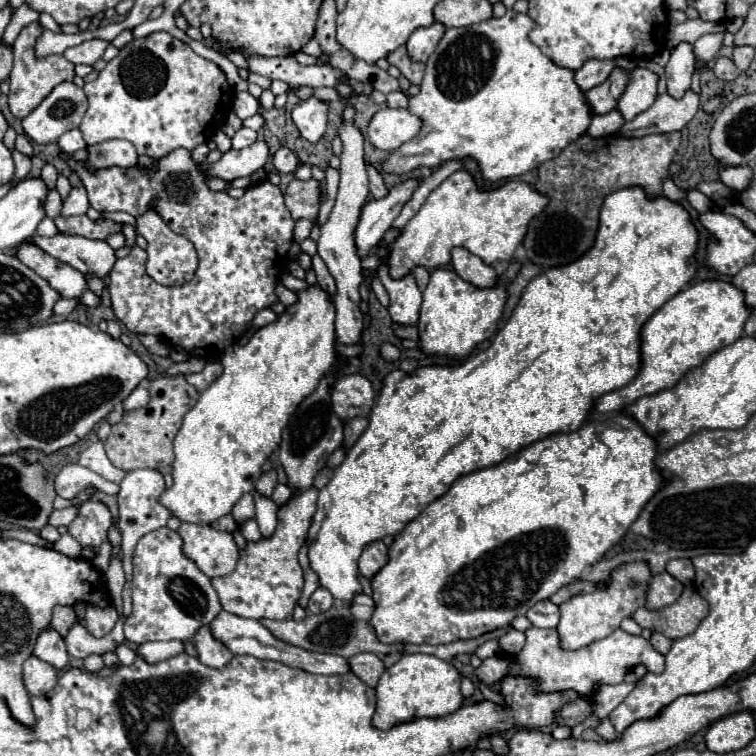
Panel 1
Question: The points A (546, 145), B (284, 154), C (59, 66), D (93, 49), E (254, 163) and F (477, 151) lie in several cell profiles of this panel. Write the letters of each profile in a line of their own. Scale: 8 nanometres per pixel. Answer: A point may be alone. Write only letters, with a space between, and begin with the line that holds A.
A F
B
C
D
E

